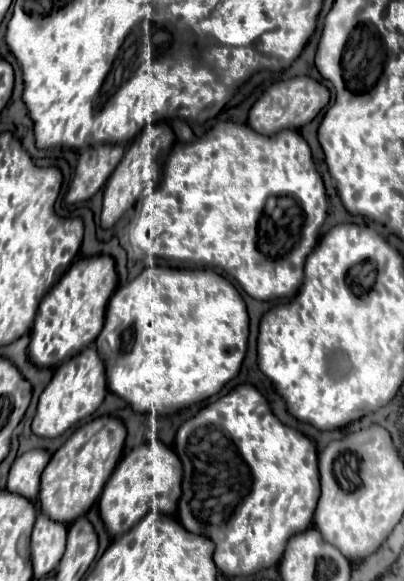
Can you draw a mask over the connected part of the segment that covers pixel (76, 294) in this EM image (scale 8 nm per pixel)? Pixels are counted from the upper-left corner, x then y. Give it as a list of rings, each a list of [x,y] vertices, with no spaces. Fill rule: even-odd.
[[[94,256],[76,260],[62,280],[42,298],[30,330],[30,362],[40,368],[56,368],[88,348],[104,328],[104,314],[110,296],[116,290],[114,258]]]

